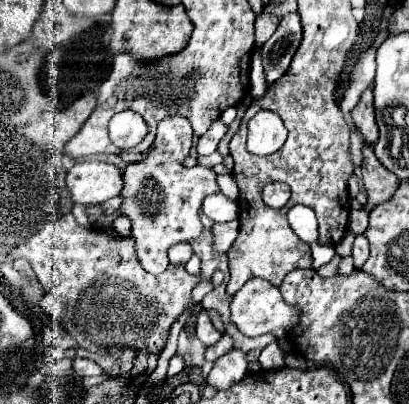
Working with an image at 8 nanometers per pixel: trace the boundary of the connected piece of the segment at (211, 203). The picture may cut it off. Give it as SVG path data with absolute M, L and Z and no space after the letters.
M218 193L218 195L210 195L208 199L204 199L202 213L210 217L212 221L230 221L238 217L238 205L230 201L226 195Z

